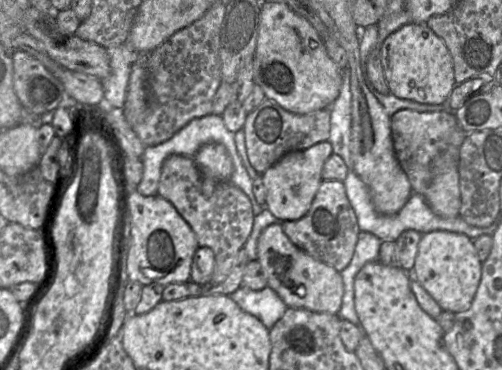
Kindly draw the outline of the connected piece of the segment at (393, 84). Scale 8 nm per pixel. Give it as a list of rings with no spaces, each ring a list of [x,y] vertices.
[[[408,23],[381,44],[381,63],[390,93],[421,104],[444,105],[456,85],[452,56],[444,41],[428,26]]]

